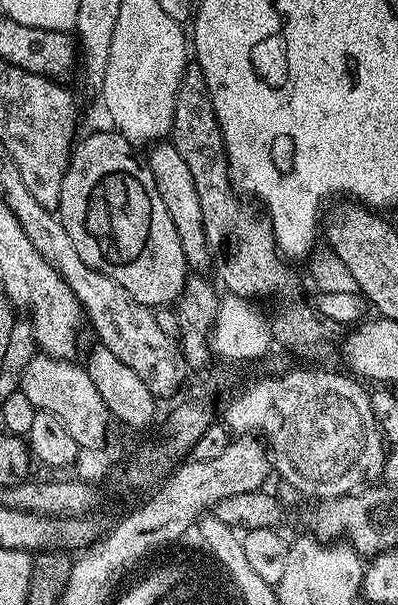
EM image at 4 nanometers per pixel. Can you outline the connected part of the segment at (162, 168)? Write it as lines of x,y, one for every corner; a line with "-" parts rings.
161,140
148,152
146,165
154,176
154,184
158,184
158,196
162,196
162,204
166,204
170,220
174,220
174,228
178,228
178,240
182,240
182,252
188,261
188,269
200,276
207,275
213,269
214,259
202,222
202,204
198,204
198,188
194,188
194,176
172,141

